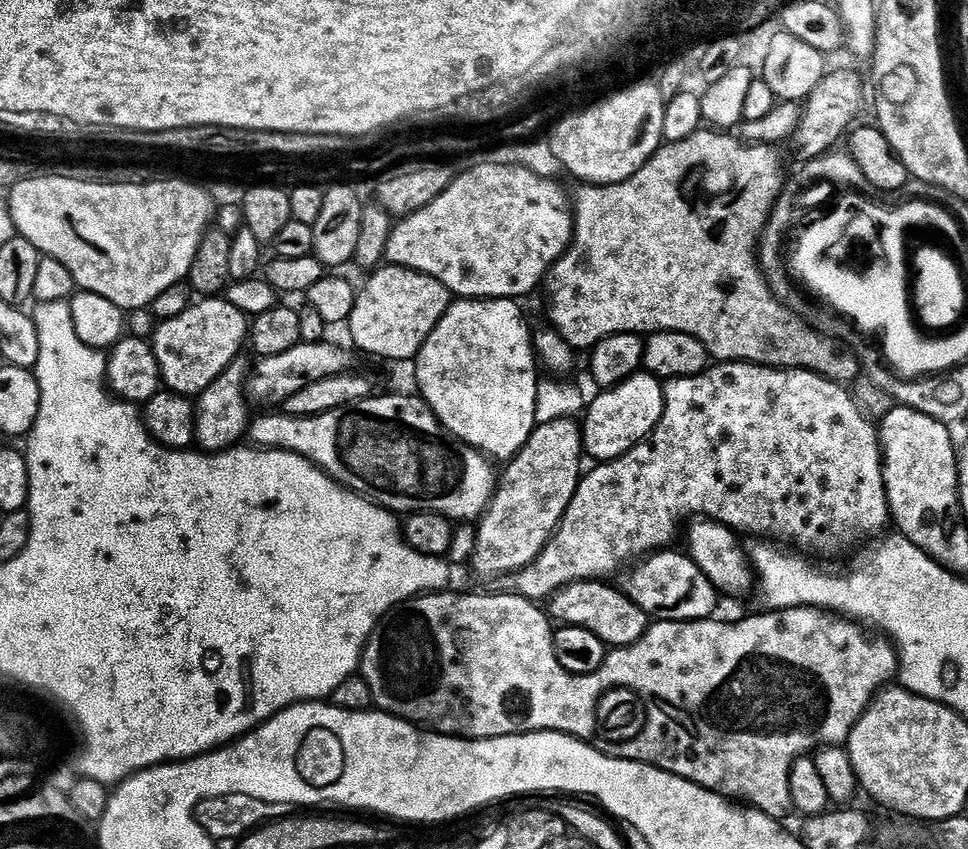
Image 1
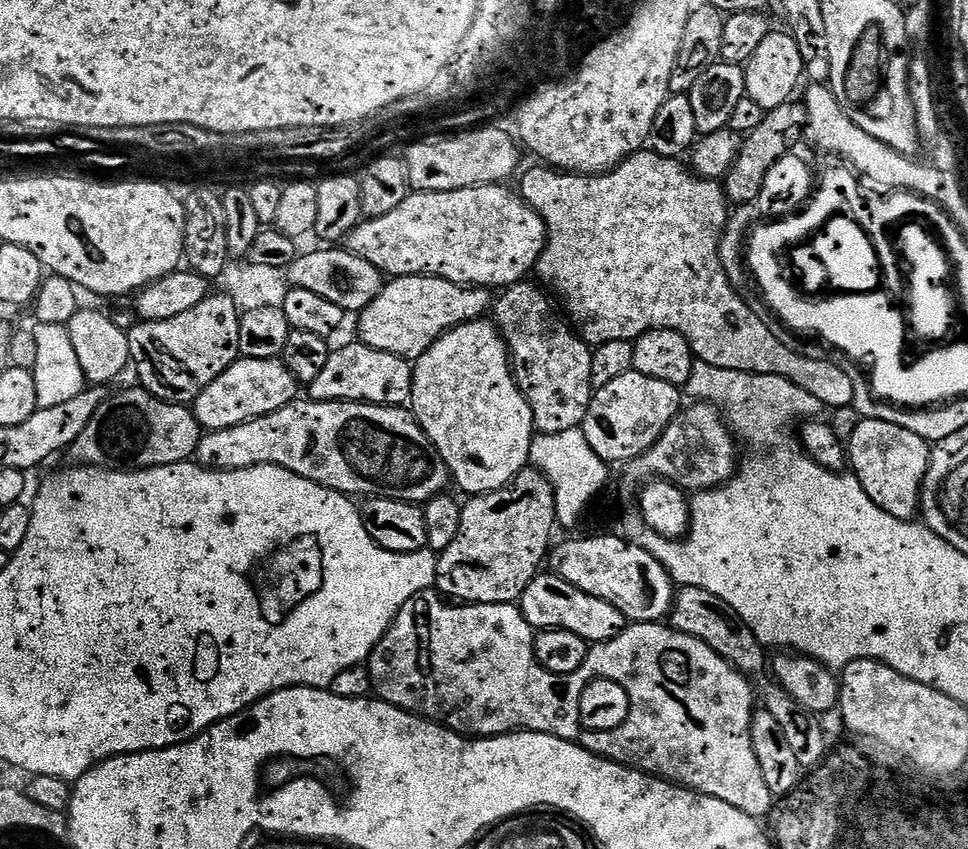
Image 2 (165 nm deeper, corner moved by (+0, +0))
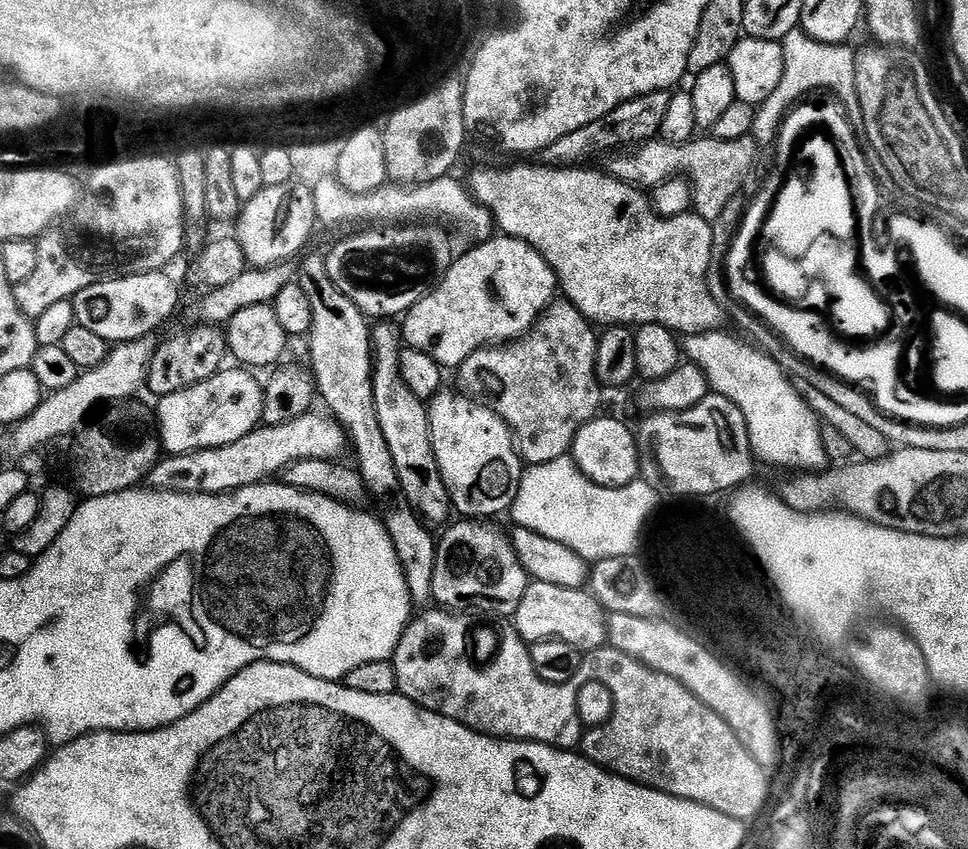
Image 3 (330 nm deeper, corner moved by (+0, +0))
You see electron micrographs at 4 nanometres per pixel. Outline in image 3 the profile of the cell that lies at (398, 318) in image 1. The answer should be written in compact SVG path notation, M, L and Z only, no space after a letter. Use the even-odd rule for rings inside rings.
M493 235L465 256L457 255L450 270L411 310L402 317L402 340L409 348L417 348L439 362L445 370L459 369L480 348L510 344L534 327L558 296L558 281L537 248L513 236Z

